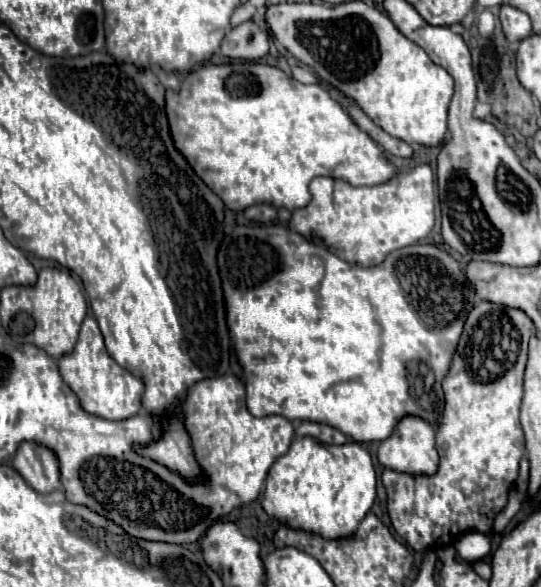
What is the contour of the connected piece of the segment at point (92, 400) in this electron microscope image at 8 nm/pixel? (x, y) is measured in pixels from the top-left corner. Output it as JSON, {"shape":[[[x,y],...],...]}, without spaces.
{"shape":[[[88,316],[82,322],[78,342],[74,350],[58,360],[60,374],[64,382],[78,394],[82,408],[90,414],[98,414],[100,418],[110,418],[110,420],[122,420],[136,416],[142,408],[142,390],[144,384],[136,376],[132,376],[128,370],[120,368],[110,354],[106,352],[102,332],[94,328],[94,318]]]}

